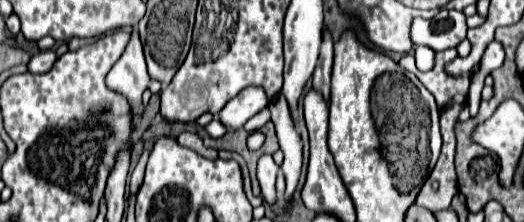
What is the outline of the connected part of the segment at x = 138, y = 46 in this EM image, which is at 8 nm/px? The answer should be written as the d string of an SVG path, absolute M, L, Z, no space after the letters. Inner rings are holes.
M132 31L132 39L124 51L124 55L116 61L116 65L110 69L106 77L108 89L120 93L126 97L132 109L132 131L142 119L142 95L150 85L150 75L146 71L146 61L142 53L142 43L138 39L138 33Z

